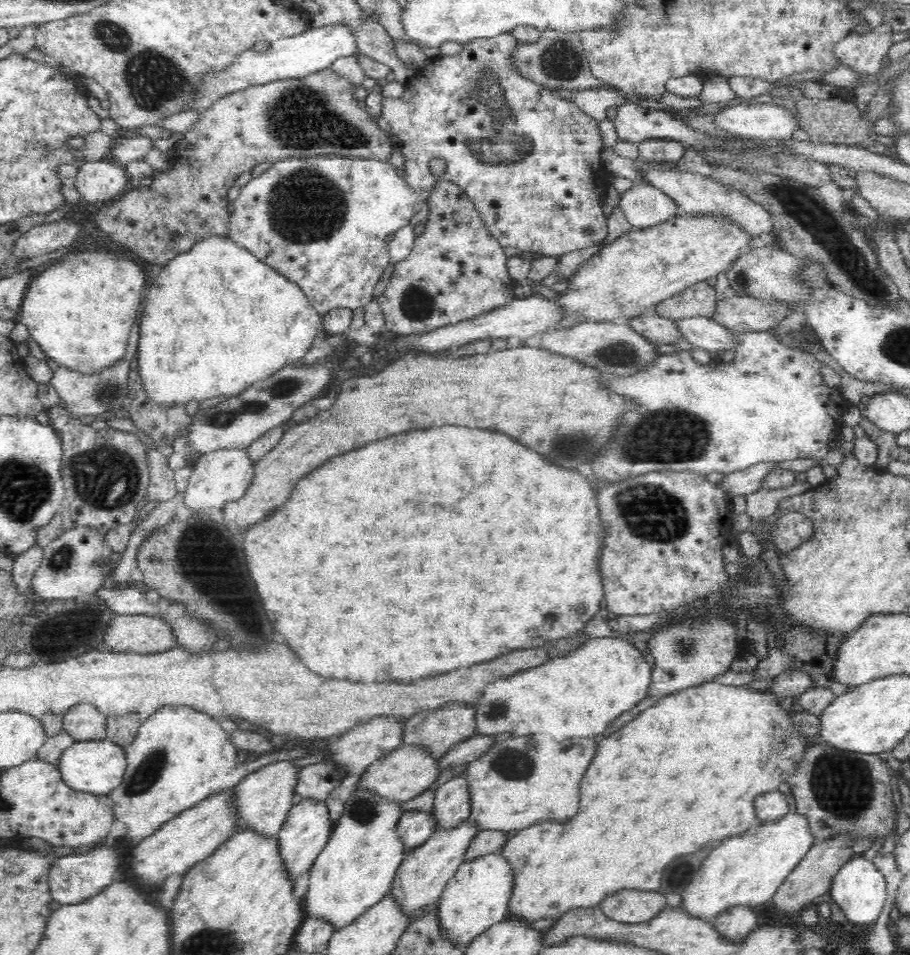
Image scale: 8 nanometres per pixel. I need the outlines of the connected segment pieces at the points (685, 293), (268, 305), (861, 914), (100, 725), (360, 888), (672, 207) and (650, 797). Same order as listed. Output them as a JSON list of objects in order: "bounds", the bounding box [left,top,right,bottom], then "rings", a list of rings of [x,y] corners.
[{"bounds":[655,281,722,321],"rings":[[[700,281],[656,304],[655,314],[670,321],[686,317],[712,320],[718,312],[718,302],[722,300],[718,298],[716,288],[708,286],[706,281]]]},{"bounds":[138,234,323,406],"rings":[[[211,234],[200,242],[194,243],[185,253],[169,260],[163,268],[162,274],[157,275],[158,278],[154,280],[154,284],[148,290],[144,316],[142,316],[142,322],[140,322],[140,360],[138,360],[138,366],[140,375],[144,379],[146,394],[152,401],[162,404],[178,401],[184,406],[184,404],[198,402],[196,398],[210,398],[210,396],[234,394],[238,390],[244,390],[252,382],[272,376],[276,370],[280,370],[288,362],[294,364],[294,360],[301,359],[308,352],[308,348],[312,346],[312,341],[318,334],[319,329],[323,329],[323,314],[310,304],[308,297],[297,284],[290,282],[277,270],[270,268],[257,256],[254,256],[250,250],[246,249],[244,245],[237,243],[229,236]]]},{"bounds":[830,857,887,926],"rings":[[[852,857],[838,874],[834,876],[830,888],[830,896],[844,911],[848,923],[862,926],[876,922],[883,908],[887,906],[887,882],[884,873],[873,863],[873,860],[861,857]]]},{"bounds":[63,702,107,741],"rings":[[[79,702],[64,713],[63,730],[77,741],[102,739],[106,734],[107,715],[90,702]]]},{"bounds":[305,782,410,928],"rings":[[[360,782],[350,794],[347,800],[348,806],[352,808],[352,804],[356,804],[358,800],[360,800],[360,820],[354,820],[354,816],[346,816],[346,808],[344,808],[344,816],[340,816],[334,822],[330,840],[316,857],[314,865],[311,867],[308,893],[305,898],[307,916],[329,918],[331,922],[337,924],[337,928],[352,924],[360,914],[363,914],[364,911],[370,909],[370,906],[374,906],[384,898],[384,895],[392,889],[392,882],[394,882],[402,862],[406,860],[410,851],[404,843],[404,839],[398,835],[398,826],[400,826],[404,814],[400,801],[388,799],[384,795],[376,793],[374,789],[360,785]]]},{"bounds":[620,184,679,229],"rings":[[[635,184],[621,195],[620,210],[632,228],[643,229],[679,214],[677,206],[661,190]]]},{"bounds":[500,681,810,922],"rings":[[[714,681],[684,689],[670,697],[658,699],[650,708],[637,714],[620,730],[611,734],[610,738],[606,738],[598,744],[596,756],[594,756],[592,764],[588,766],[588,770],[582,778],[582,784],[580,784],[579,794],[582,794],[582,806],[580,806],[578,818],[564,822],[564,826],[558,830],[554,830],[554,824],[550,824],[550,822],[520,830],[500,850],[500,853],[506,855],[510,865],[514,867],[514,873],[516,873],[510,917],[524,918],[524,920],[531,922],[546,918],[559,919],[572,908],[599,905],[606,896],[622,889],[658,891],[659,888],[656,884],[660,884],[662,870],[666,868],[666,864],[670,860],[674,860],[680,854],[690,854],[696,848],[700,848],[702,844],[716,843],[721,839],[742,834],[745,830],[758,824],[754,804],[756,798],[768,792],[778,791],[778,786],[782,782],[787,782],[788,778],[792,778],[800,770],[800,762],[804,760],[804,756],[810,748],[808,736],[802,734],[794,725],[794,716],[800,714],[801,710],[802,708],[797,701],[791,708],[784,708],[782,697],[775,694],[771,688],[762,692],[760,688],[752,688],[749,685],[733,686]]]}]

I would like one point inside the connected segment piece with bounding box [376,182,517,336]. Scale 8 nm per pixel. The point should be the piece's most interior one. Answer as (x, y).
(457, 271)

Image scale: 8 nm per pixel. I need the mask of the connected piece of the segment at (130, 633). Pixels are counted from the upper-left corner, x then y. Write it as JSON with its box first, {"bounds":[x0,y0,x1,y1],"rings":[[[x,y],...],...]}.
{"bounds":[106,615,180,653],"rings":[[[117,615],[106,630],[109,651],[162,653],[180,647],[174,622],[146,615]]]}

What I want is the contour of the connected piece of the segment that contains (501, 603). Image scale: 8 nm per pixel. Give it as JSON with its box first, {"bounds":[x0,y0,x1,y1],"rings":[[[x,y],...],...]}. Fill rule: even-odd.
{"bounds":[246,426,609,682],"rings":[[[440,426],[440,428],[428,428],[428,430],[410,430],[406,434],[396,434],[390,438],[384,438],[380,442],[372,442],[368,446],[364,446],[362,450],[354,450],[350,454],[342,454],[338,458],[332,458],[320,466],[318,470],[314,470],[307,474],[298,482],[298,486],[294,486],[294,494],[290,496],[288,504],[278,510],[278,514],[274,514],[274,518],[270,518],[270,522],[266,522],[266,526],[258,526],[258,530],[250,530],[250,534],[246,536],[246,562],[248,562],[248,570],[250,576],[256,582],[258,594],[264,602],[264,610],[268,614],[268,618],[274,622],[276,637],[280,637],[282,641],[288,642],[288,646],[292,648],[292,652],[302,660],[312,672],[320,674],[323,677],[332,677],[335,679],[348,679],[351,681],[368,682],[378,681],[386,682],[386,680],[400,680],[400,682],[414,681],[428,677],[428,674],[437,675],[438,672],[448,672],[448,670],[456,670],[460,666],[470,666],[470,664],[478,664],[478,662],[486,662],[492,658],[498,658],[502,654],[514,652],[514,650],[532,650],[532,648],[543,648],[549,642],[554,640],[562,640],[562,638],[574,637],[577,632],[582,631],[586,624],[592,620],[593,616],[599,614],[600,604],[605,598],[604,592],[604,575],[600,570],[601,559],[607,548],[606,538],[609,537],[609,528],[604,526],[598,505],[598,488],[586,478],[582,476],[576,468],[564,468],[558,466],[554,462],[550,462],[544,454],[536,452],[534,448],[528,448],[524,444],[520,444],[518,440],[514,440],[508,434],[502,432],[490,432],[490,430],[470,430],[470,428],[462,428],[462,426]]]}

